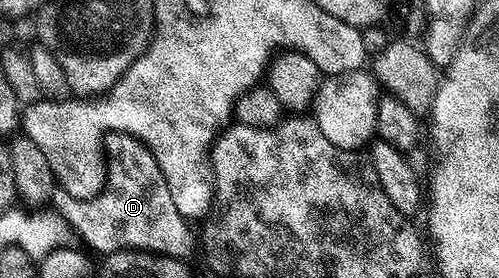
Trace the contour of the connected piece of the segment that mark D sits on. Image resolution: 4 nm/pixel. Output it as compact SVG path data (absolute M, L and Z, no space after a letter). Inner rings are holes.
M110 131L102 139L102 155L108 159L108 172L104 175L104 188L93 199L75 199L72 191L53 190L50 203L60 212L63 222L80 234L85 248L93 247L99 253L109 251L146 251L149 255L165 259L188 261L192 250L197 250L198 235L192 232L193 224L178 213L174 197L170 197L170 185L166 183L163 169L159 165L156 152L141 139L126 134L125 131Z

